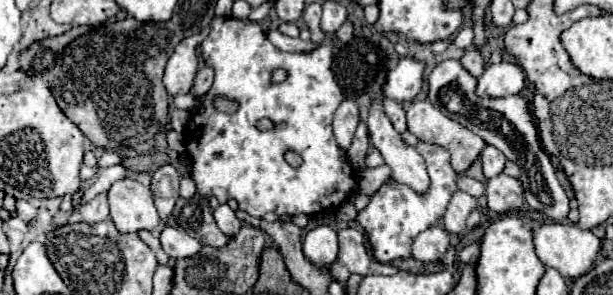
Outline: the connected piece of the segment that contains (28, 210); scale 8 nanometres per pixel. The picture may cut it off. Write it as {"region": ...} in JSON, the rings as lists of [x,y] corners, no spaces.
{"region":[[[25,200],[16,201],[16,210],[18,217],[25,222],[29,222],[37,215],[36,209]]]}

